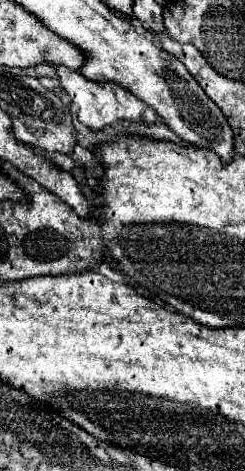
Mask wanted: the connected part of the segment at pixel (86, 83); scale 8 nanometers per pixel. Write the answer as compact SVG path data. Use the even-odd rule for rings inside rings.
M56 67L56 71L60 75L60 85L66 89L72 103L78 107L78 119L86 127L90 127L92 131L100 131L104 127L110 127L120 119L128 119L128 121L136 121L136 123L144 121L148 125L156 123L156 113L150 107L146 107L142 101L138 101L126 89L122 89L122 87L114 85L114 83L94 83L94 81L86 79L82 73L70 71L66 67Z

